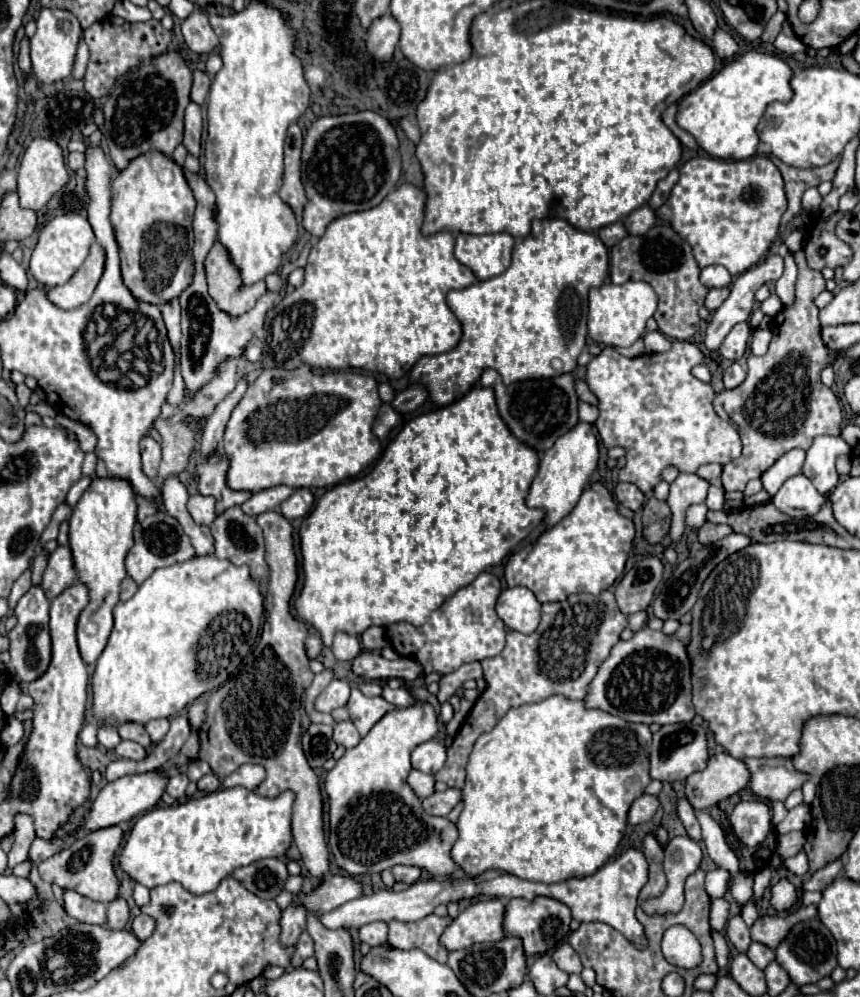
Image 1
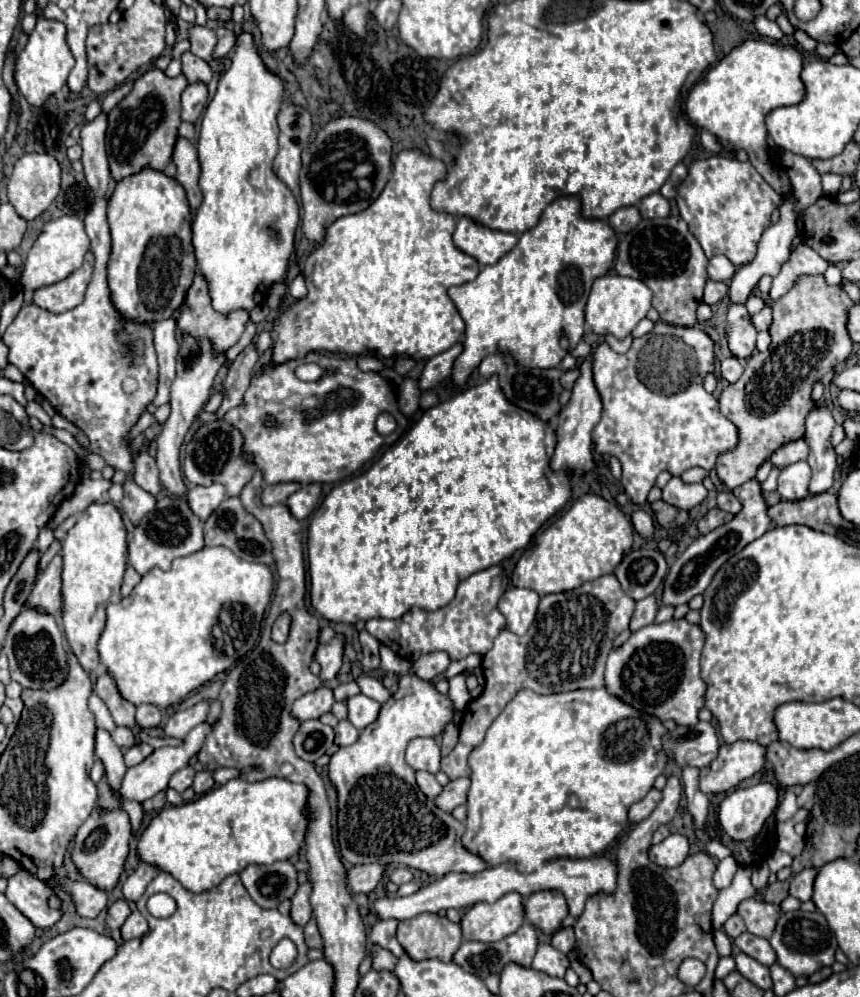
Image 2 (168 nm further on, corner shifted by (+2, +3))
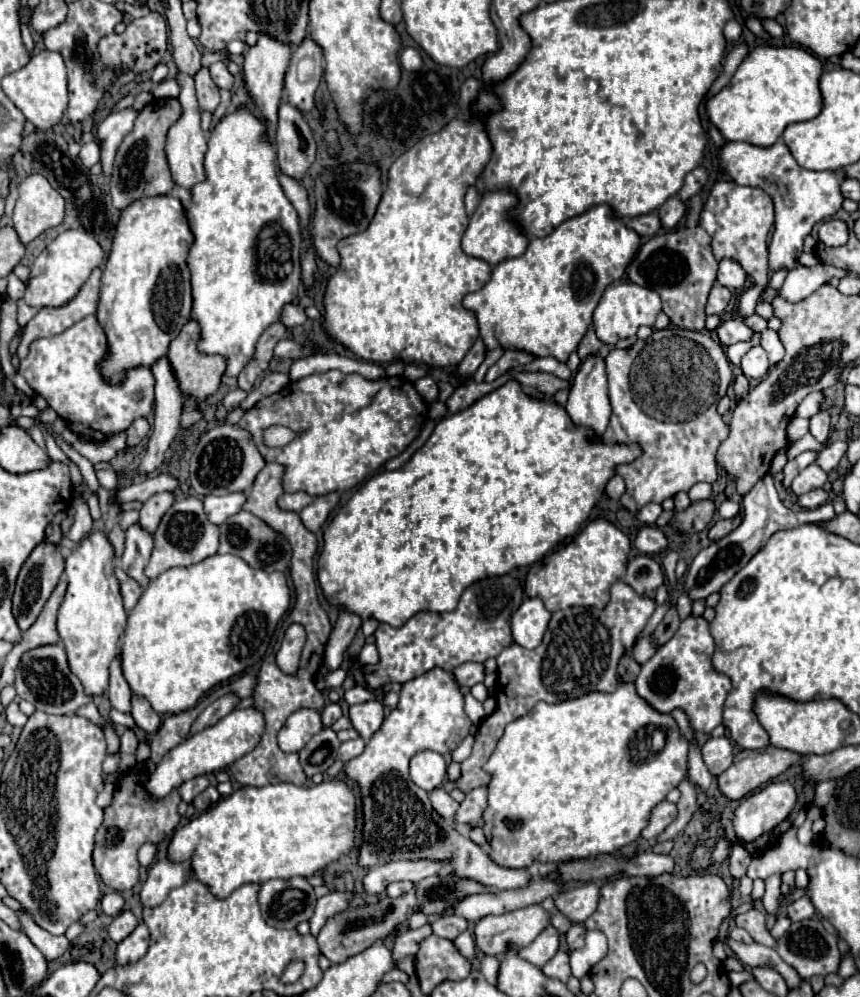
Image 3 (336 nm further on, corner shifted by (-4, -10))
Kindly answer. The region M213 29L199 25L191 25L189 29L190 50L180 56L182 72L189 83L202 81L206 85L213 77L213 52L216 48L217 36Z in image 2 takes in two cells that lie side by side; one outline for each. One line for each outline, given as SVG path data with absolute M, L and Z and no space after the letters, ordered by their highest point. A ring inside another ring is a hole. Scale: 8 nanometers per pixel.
M191 25L189 29L189 42L191 45L189 52L214 66L216 61L213 58L213 52L216 48L217 36L212 30L208 26Z
M189 51L184 52L179 60L182 64L182 75L187 78L189 83L202 81L208 85L211 82L214 68L208 62Z

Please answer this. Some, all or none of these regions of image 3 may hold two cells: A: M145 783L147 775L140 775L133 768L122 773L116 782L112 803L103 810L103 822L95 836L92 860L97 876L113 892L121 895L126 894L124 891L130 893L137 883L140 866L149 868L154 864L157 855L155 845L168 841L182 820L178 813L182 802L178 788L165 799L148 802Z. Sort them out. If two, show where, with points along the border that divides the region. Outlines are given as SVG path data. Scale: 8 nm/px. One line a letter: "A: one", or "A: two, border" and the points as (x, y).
A: two, border (155, 844), (146, 841), (138, 849), (136, 858), (141, 865)

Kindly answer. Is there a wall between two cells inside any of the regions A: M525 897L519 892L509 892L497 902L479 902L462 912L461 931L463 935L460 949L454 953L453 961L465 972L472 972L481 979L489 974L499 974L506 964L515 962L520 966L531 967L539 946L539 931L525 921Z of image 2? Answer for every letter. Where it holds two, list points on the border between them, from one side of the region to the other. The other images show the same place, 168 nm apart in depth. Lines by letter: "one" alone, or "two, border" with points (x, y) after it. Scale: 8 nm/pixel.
A: two, border (525, 921), (512, 933), (495, 941), (463, 941)

